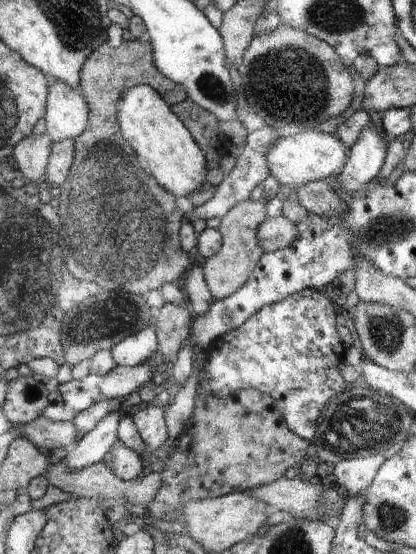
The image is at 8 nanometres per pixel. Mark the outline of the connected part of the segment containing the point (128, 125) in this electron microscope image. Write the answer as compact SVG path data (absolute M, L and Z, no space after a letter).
M148 85L131 86L120 99L119 120L121 132L128 144L141 156L161 188L177 198L177 204L186 214L193 210L189 196L205 181L204 152L196 144L191 130L171 111L163 97Z

